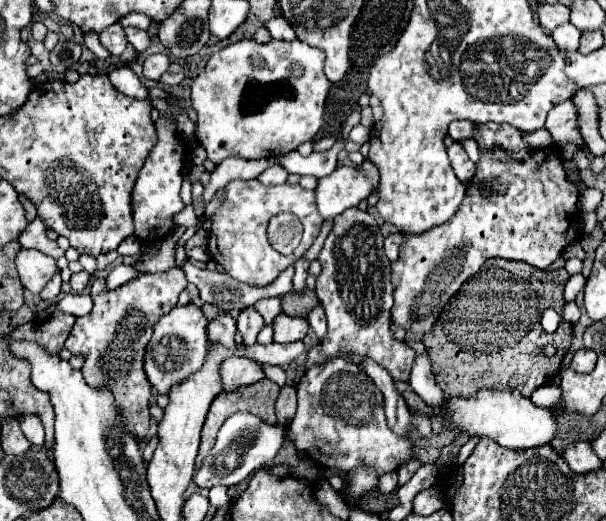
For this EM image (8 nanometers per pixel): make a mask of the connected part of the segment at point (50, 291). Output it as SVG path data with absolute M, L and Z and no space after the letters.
M57 272L57 274L51 278L51 282L45 286L45 290L43 290L39 296L41 296L41 300L53 302L53 300L57 300L59 292L61 292L61 276L59 276L59 272Z

